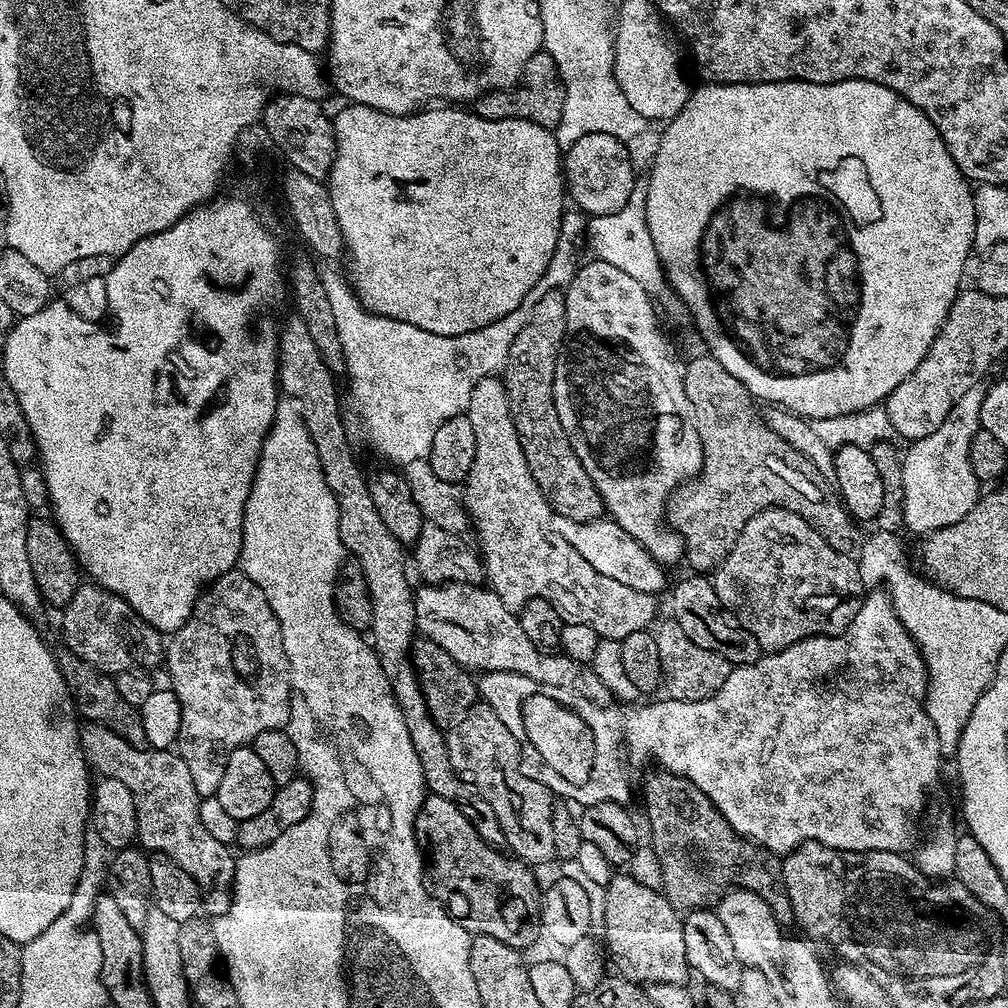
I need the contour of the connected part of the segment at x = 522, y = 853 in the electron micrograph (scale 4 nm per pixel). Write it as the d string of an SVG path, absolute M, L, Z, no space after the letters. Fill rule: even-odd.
M477 703L462 719L447 729L450 766L464 783L475 788L494 810L502 826L504 844L529 866L544 864L555 857L553 823L551 821L554 794L542 782L524 773L520 747L506 730L502 718L487 704Z

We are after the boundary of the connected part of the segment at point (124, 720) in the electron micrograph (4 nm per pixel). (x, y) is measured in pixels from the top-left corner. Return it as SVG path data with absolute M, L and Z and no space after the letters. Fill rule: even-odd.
M63 646L55 649L56 664L59 666L63 680L71 692L73 704L77 713L89 723L103 725L110 731L118 734L124 741L130 742L135 749L144 750L148 748L146 730L142 727L142 720L139 711L123 701L118 694L116 681L113 677L99 672L82 661L76 654Z

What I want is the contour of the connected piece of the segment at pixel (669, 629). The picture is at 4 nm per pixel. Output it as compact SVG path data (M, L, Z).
M671 618L662 620L655 625L654 635L658 644L658 658L662 662L663 691L668 691L665 693L671 699L686 702L698 702L716 696L718 690L722 690L722 682L730 678L734 667L732 661L714 650L705 650L703 646L690 642L690 637L682 631L682 626L678 626L676 620Z

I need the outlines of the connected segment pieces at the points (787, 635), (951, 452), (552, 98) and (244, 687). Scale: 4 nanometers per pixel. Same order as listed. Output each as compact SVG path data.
M767 508L754 514L754 518L750 518L750 522L746 522L746 526L742 526L742 534L738 534L738 542L734 542L730 554L726 554L723 562L711 573L710 579L722 602L724 611L734 617L737 625L743 631L745 628L756 639L757 646L761 648L759 651L764 654L777 652L786 646L794 646L794 642L802 642L811 636L837 636L839 632L845 632L852 625L852 619L858 614L866 595L866 585L860 573L859 563L849 553L834 550L834 546L830 546L830 542L826 542L826 538L822 538L820 531L814 526L810 526L810 522L806 522L806 518L785 508Z
M977 386L966 390L962 398L946 414L946 422L934 430L934 434L926 434L926 438L911 441L903 453L904 465L902 466L902 486L904 487L904 528L907 531L927 534L937 532L946 526L954 526L954 522L962 522L966 514L976 505L976 501L982 495L981 481L977 480L971 466L971 443L974 442L974 434L981 430L979 410L982 406L985 389Z
M541 50L532 55L530 62L526 62L520 83L515 84L513 88L494 90L479 96L474 101L474 111L476 115L487 120L525 120L554 130L562 118L563 105L564 79L560 77L554 58L550 58L548 52Z
M233 570L219 576L215 582L208 585L200 597L196 600L196 605L192 607L190 618L176 632L171 633L170 639L166 644L166 669L172 693L178 698L182 706L182 722L180 723L180 733L176 735L175 747L186 762L186 767L190 770L190 782L194 782L194 790L202 798L215 797L219 784L222 782L222 770L226 770L226 762L234 750L251 745L262 730L274 730L275 728L283 729L290 718L290 706L292 705L292 679L288 669L288 659L282 646L282 630L278 626L278 618L274 618L274 610L270 610L270 602L266 602L266 594L246 578L246 574L239 570Z

